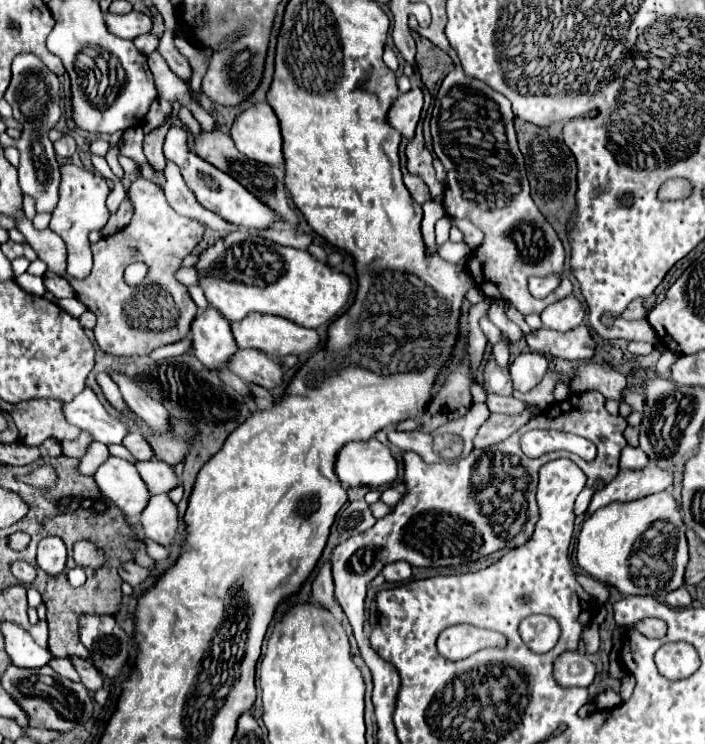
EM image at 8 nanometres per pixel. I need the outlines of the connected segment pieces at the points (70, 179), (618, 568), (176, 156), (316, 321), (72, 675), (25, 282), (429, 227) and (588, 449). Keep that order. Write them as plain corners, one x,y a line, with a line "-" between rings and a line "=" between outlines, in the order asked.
75,164
61,166
61,184
59,184
59,202
53,210
49,228
59,234
67,246
67,272
73,278
85,278
91,272
91,244
87,240
91,230
101,230
109,220
109,210
105,206
109,186
103,176
87,172
=
669,492
651,494
641,500
633,500
629,504
609,504
599,508
593,516
583,522
581,534
577,538
577,562
579,566
599,580
601,584
617,588
621,594
639,594
639,596
659,596
661,600
671,590
683,586
683,574
687,566
687,538
683,518
675,504
675,498
=
171,126
171,130
167,132
167,138
165,138
165,146
163,146
163,154
167,160
175,162
181,170
181,176
185,180
185,184
189,186
189,190
195,194
197,202
201,206
205,206
207,210
219,214
221,218
225,218
227,222
231,224
237,224
237,226
245,226
245,228
255,228
255,230
261,230
261,228
267,228
271,226
273,222
277,222
277,214
271,212
271,208
267,208
265,204
261,204
255,196
251,196
237,180
233,180
229,174
217,170
213,164
205,162
203,158
199,158
193,150
191,150
191,144
189,144
189,138
187,138
187,132
181,128
181,126
=
245,228
227,234
225,238
217,240
209,250
205,250
197,262
197,268
201,288
205,290
209,304
213,304
231,322
239,322
247,314
259,312
283,316
305,328
319,328
323,324
333,322
347,308
351,296
351,280
347,274
335,272
327,262
315,260
307,250
275,244
271,240
261,238
255,230
=
53,658
53,664
49,664
49,666
53,666
57,672
61,672
61,676
69,678
71,682
79,682
79,680
81,680
81,678
79,678
79,674
77,674
77,670
75,670
75,666
71,664
71,660
=
21,274
21,276
17,276
15,278
15,282
25,290
25,292
29,292
29,294
35,294
35,296
43,296
47,290
45,290
45,286
43,286
43,278
39,278
39,276
31,276
31,274
=
429,200
425,202
423,206
423,240
425,240
425,248
427,248
427,256
435,254
437,252
437,242
435,242
435,232
433,232
433,226
435,222
445,216
445,210
441,204
=
531,430
521,436
521,450
529,458
539,458
553,450
567,450
583,460
595,458
595,446
593,442
579,438
575,434
565,434
557,430

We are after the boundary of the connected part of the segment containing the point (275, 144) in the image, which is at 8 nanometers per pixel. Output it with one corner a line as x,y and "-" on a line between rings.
267,102
243,110
231,124
231,138
237,150
251,160
283,166
279,120

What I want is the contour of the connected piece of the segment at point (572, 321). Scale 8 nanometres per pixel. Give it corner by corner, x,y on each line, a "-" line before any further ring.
567,296
555,304
549,304
541,312
543,326
553,328
553,330
561,330
561,332
581,326
583,318
585,318
585,310
575,296

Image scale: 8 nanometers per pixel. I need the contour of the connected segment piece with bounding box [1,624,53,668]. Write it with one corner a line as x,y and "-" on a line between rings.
3,624
1,632
7,638
5,644
13,665
23,668
41,668
51,662
53,658
51,652
35,644
33,638
23,628
17,628
17,624

